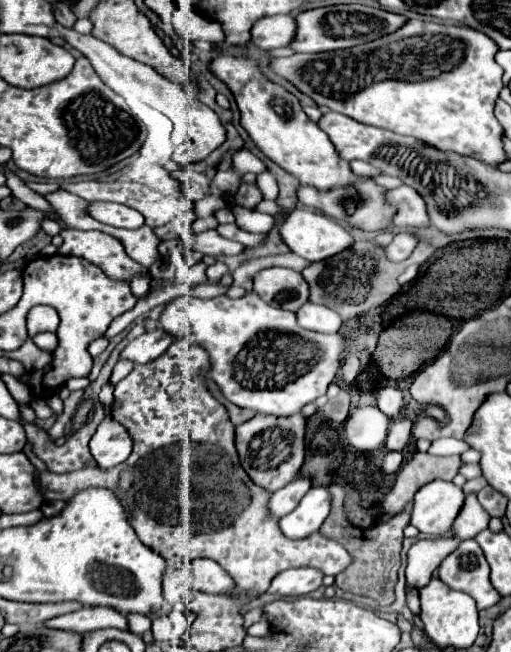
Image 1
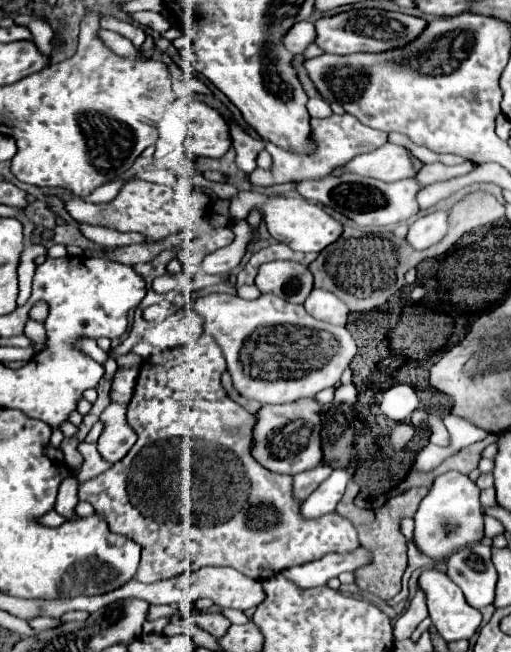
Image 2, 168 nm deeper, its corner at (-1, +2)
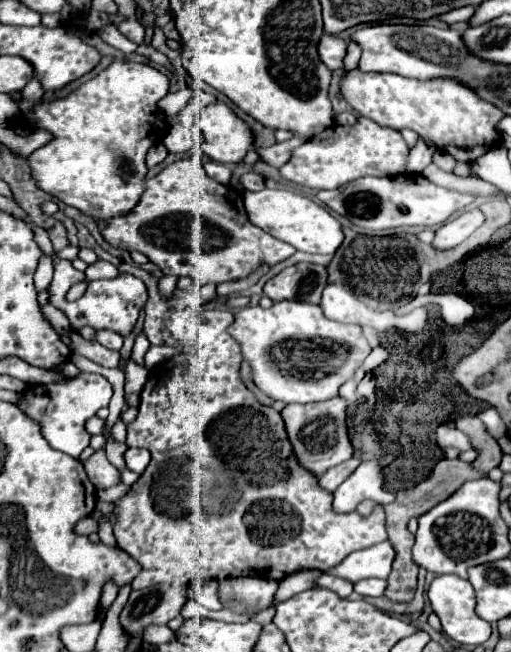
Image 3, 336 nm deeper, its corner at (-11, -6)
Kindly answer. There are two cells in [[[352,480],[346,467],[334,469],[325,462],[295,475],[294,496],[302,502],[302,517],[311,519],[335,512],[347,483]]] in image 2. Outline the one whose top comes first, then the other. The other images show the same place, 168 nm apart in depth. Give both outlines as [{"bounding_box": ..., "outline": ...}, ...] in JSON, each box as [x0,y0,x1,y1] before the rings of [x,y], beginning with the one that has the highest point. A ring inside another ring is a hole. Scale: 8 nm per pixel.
[{"bounding_box":[294,462,334,502],"outline":[[[325,462],[314,469],[309,469],[305,472],[299,473],[294,476],[294,496],[297,496],[301,502],[309,497],[321,482],[330,477],[331,472],[334,471],[329,464]]]},{"bounding_box":[301,468,353,519],"outline":[[[347,468],[334,469],[330,477],[321,482],[321,485],[306,497],[301,504],[302,517],[306,519],[317,518],[335,512],[337,503],[339,503],[347,483],[353,478],[347,471]]]}]

